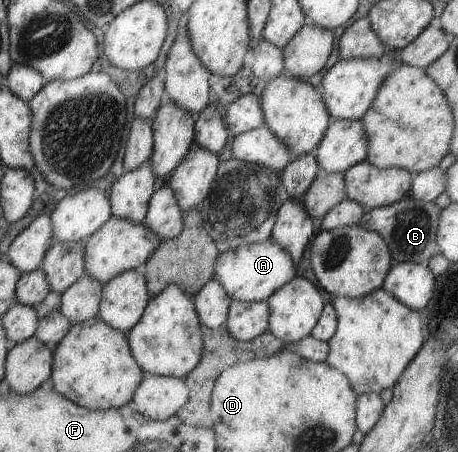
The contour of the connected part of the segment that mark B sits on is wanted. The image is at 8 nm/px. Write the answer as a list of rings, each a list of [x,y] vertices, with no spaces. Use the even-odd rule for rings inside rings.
[[[407,193],[389,205],[365,210],[358,224],[381,236],[389,248],[393,263],[419,263],[419,261],[427,263],[429,257],[439,252],[436,242],[439,214],[440,208],[435,204],[435,200],[424,202],[416,200],[411,193]]]

